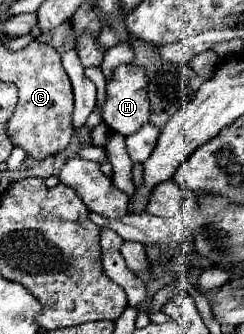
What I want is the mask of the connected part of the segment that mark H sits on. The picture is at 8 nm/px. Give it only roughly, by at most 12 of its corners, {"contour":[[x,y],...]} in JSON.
{"contour":[[122,64],[106,86],[102,116],[126,138],[148,122],[140,66]]}

